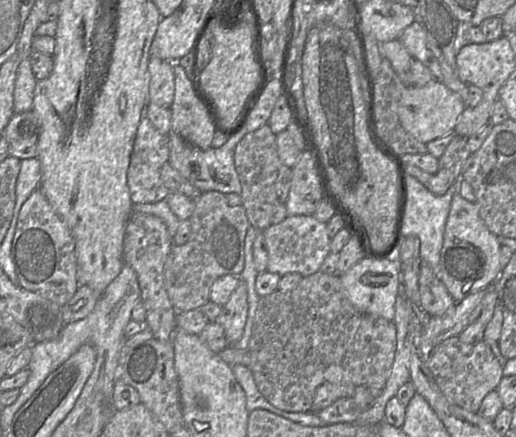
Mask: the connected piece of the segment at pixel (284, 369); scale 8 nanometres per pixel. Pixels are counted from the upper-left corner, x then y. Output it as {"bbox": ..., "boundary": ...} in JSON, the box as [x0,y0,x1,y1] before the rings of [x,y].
{"bbox":[249,272,397,412],"boundary":[[[316,272],[304,276],[290,291],[275,290],[260,296],[249,340],[250,365],[259,392],[274,407],[286,412],[312,412],[315,392],[324,383],[365,386],[382,391],[390,376],[397,348],[393,321],[357,310],[348,299],[339,274]]]}

